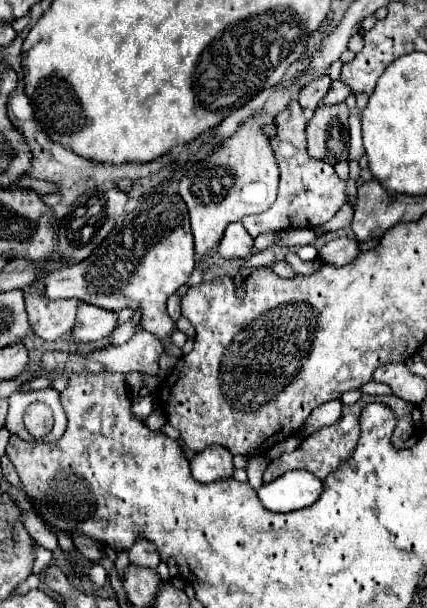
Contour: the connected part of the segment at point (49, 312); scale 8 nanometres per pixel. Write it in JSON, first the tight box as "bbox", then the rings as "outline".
{"bbox":[25,286,77,340],"outline":[[[33,286],[25,290],[25,308],[33,332],[43,340],[59,340],[71,334],[77,316],[77,298],[49,300],[39,296]]]}

